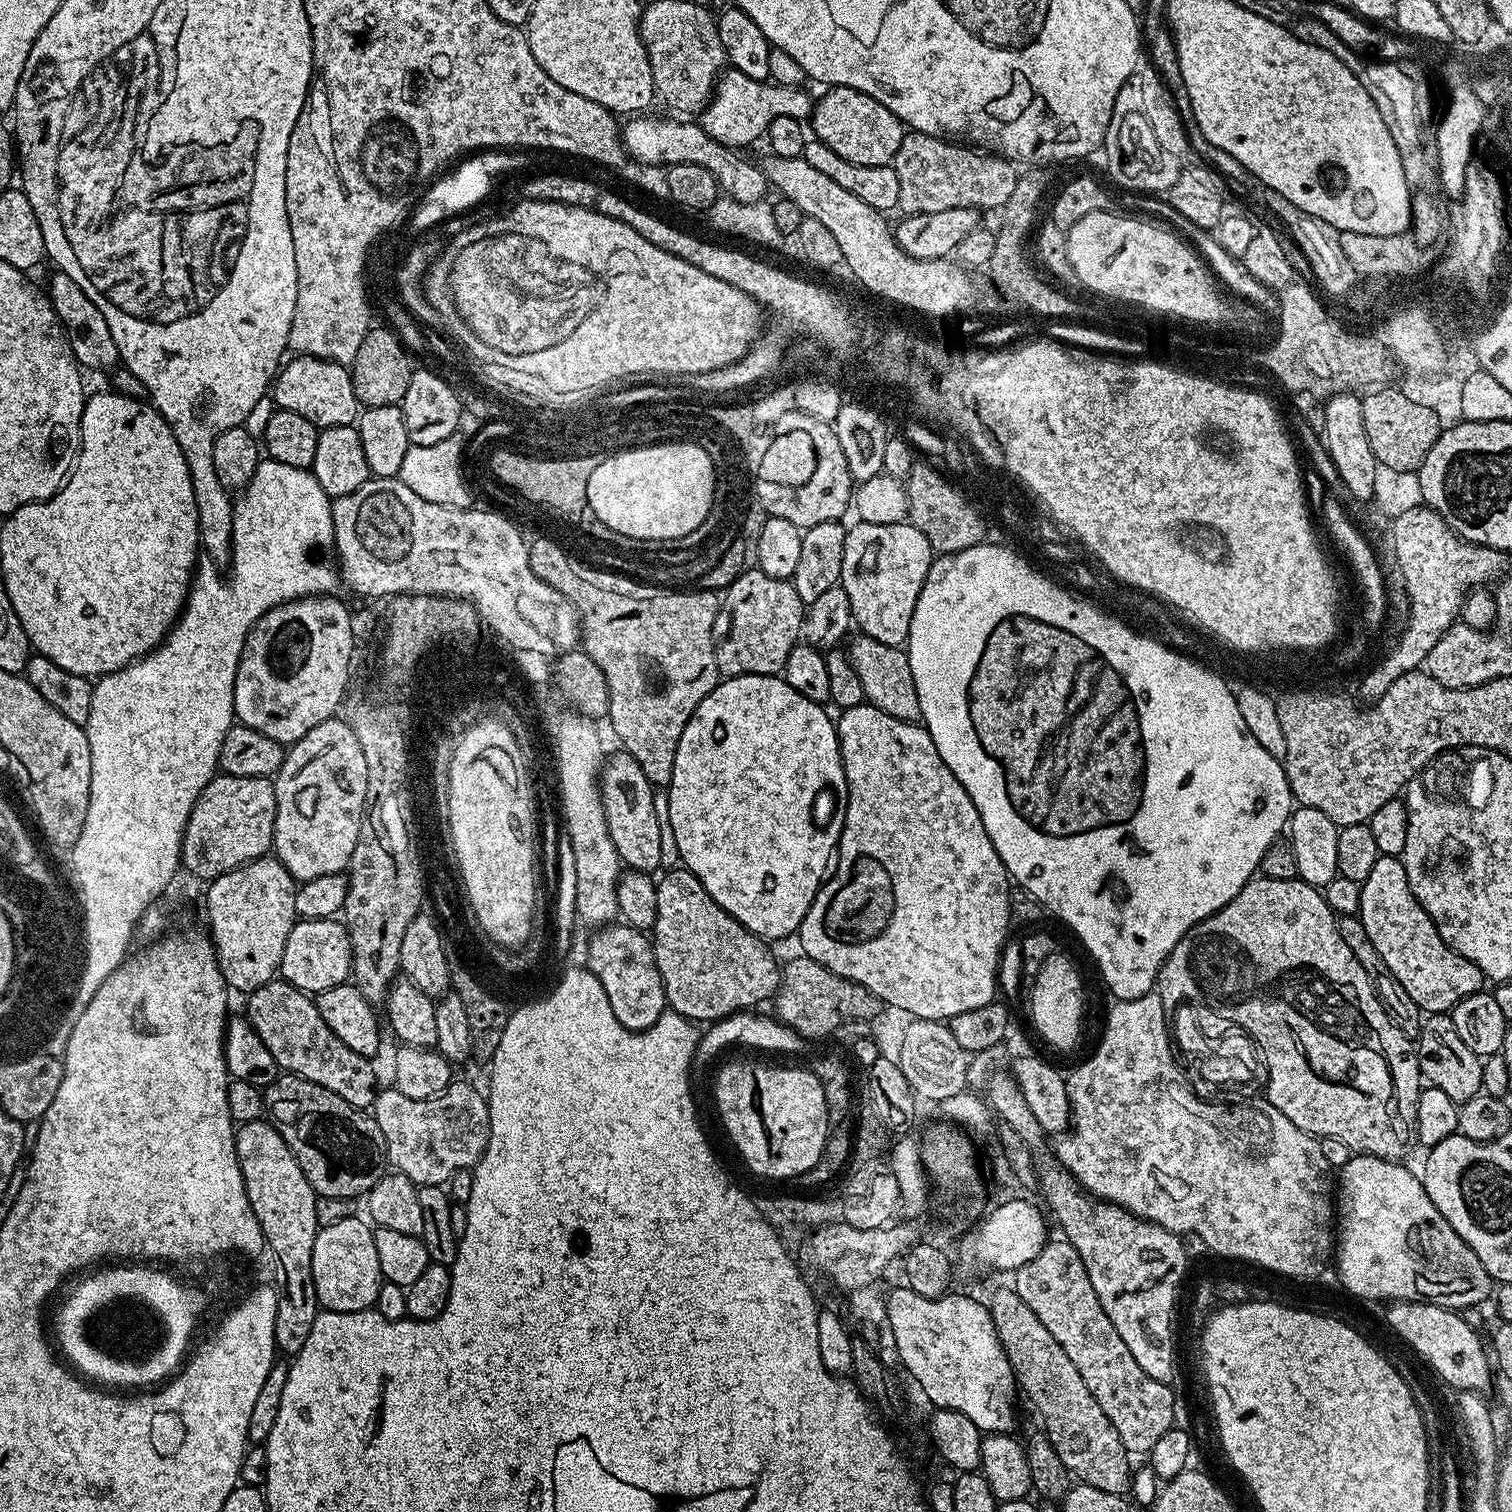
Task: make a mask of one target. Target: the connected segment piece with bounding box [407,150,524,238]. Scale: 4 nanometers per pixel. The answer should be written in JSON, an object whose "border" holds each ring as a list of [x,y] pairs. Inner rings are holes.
{"border":[[[486,150],[478,152],[468,157],[465,157],[462,161],[459,161],[450,171],[443,173],[440,177],[437,177],[426,190],[428,191],[425,195],[421,195],[420,201],[415,205],[415,208],[409,215],[407,224],[408,230],[411,233],[411,237],[417,237],[421,235],[428,228],[445,221],[448,218],[459,216],[463,213],[467,213],[469,210],[475,209],[492,190],[494,180],[502,173],[508,172],[515,167],[520,167],[524,160],[520,156],[510,156],[508,152],[501,152],[498,150]]]}

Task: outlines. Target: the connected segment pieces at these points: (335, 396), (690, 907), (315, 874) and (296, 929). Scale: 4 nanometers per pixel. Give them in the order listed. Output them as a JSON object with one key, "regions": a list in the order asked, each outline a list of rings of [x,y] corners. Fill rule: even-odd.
{"regions":[[[[296,354],[291,358],[292,361],[289,359],[277,371],[270,389],[275,407],[279,410],[290,410],[294,414],[302,414],[302,418],[306,418],[320,430],[347,424],[355,425],[362,405],[352,385],[351,371],[343,364],[336,364],[332,360],[323,360],[317,356]]],[[[676,866],[673,872],[659,877],[656,885],[658,918],[650,930],[652,952],[656,955],[658,974],[662,974],[667,1007],[687,1020],[705,1022],[724,1020],[738,1012],[755,1009],[763,1000],[771,1001],[780,988],[781,965],[776,965],[767,943],[746,930],[729,912],[722,910],[698,882],[693,872]]],[[[333,718],[314,726],[310,734],[289,747],[274,777],[277,808],[272,848],[275,859],[286,866],[297,882],[344,872],[352,861],[354,846],[358,846],[364,809],[370,800],[370,761],[351,723],[340,719]],[[299,751],[316,753],[292,776],[292,771],[300,764]]],[[[297,919],[290,930],[290,938],[286,938],[286,950],[282,950],[282,962],[279,975],[295,988],[302,988],[309,994],[326,990],[330,986],[345,983],[352,974],[352,943],[348,937],[348,929],[339,919],[301,920]]]]}

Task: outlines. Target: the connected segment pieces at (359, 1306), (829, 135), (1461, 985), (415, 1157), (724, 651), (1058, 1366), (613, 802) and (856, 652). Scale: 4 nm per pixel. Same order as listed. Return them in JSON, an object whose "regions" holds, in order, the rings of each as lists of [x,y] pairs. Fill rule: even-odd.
{"regions":[[[[359,1215],[342,1218],[334,1226],[320,1228],[314,1238],[312,1273],[316,1303],[329,1312],[367,1312],[378,1298],[382,1283],[378,1249],[374,1247],[374,1228]]],[[[832,86],[821,100],[815,101],[810,117],[811,135],[821,140],[834,154],[846,158],[846,162],[854,162],[858,166],[891,165],[898,154],[898,146],[902,146],[906,128],[882,102],[878,102],[870,94],[859,92],[853,88]]],[[[1382,856],[1374,862],[1374,870],[1360,885],[1362,902],[1358,913],[1370,942],[1374,942],[1382,962],[1390,966],[1390,974],[1410,994],[1421,1013],[1451,1013],[1452,1007],[1470,994],[1485,987],[1486,977],[1474,962],[1462,958],[1438,934],[1435,922],[1414,898],[1410,882],[1406,882],[1404,863],[1394,856]]],[[[453,1082],[433,1100],[406,1098],[394,1086],[381,1087],[370,1109],[386,1138],[388,1163],[417,1186],[444,1186],[459,1168],[475,1169],[488,1145],[488,1101],[485,1093]]],[[[746,570],[726,590],[726,612],[728,616],[728,633],[724,641],[719,641],[716,649],[716,664],[725,677],[749,676],[775,676],[783,673],[786,658],[790,658],[790,650],[801,639],[804,626],[804,613],[806,606],[802,598],[798,598],[798,590],[791,580],[770,578],[770,574],[759,570]]],[[[1015,1287],[1000,1288],[993,1294],[992,1300],[987,1301],[988,1313],[994,1322],[994,1330],[1002,1342],[1002,1350],[1006,1350],[1006,1358],[1010,1362],[1013,1372],[1016,1373],[1016,1382],[1021,1393],[1028,1395],[1030,1403],[1036,1407],[1036,1412],[1040,1415],[1043,1432],[1048,1435],[1054,1450],[1058,1450],[1058,1458],[1062,1458],[1062,1466],[1079,1483],[1089,1484],[1098,1490],[1106,1490],[1106,1494],[1118,1494],[1124,1496],[1129,1491],[1129,1484],[1132,1483],[1133,1465],[1128,1465],[1130,1453],[1122,1446],[1122,1438],[1118,1438],[1118,1430],[1102,1414],[1102,1406],[1094,1402],[1094,1394],[1090,1394],[1086,1382],[1082,1382],[1082,1374],[1078,1374],[1074,1362],[1066,1358],[1066,1350],[1058,1346],[1054,1334],[1038,1322],[1038,1314],[1022,1302],[1022,1298],[1016,1292]]],[[[616,750],[603,761],[600,770],[600,801],[614,850],[618,850],[621,861],[633,872],[655,873],[655,868],[664,860],[666,832],[662,827],[662,816],[656,813],[652,801],[654,785],[642,774],[642,766],[634,762],[630,753]],[[660,824],[661,828],[660,829]]],[[[863,634],[854,636],[851,637],[852,645],[847,645],[846,651],[858,678],[862,678],[865,701],[894,718],[905,720],[907,724],[917,723],[921,719],[920,703],[907,651],[903,647],[886,646]]]]}

